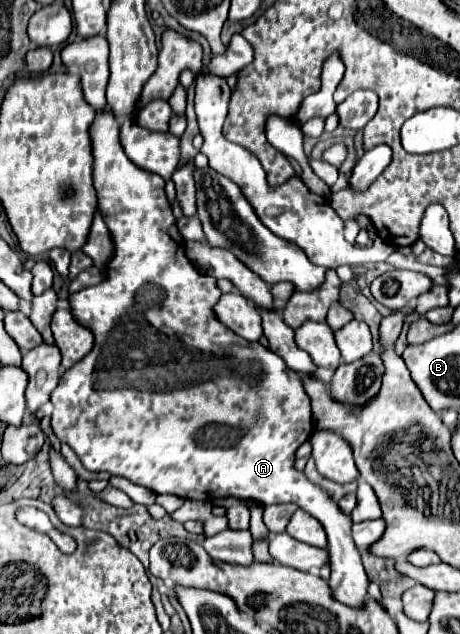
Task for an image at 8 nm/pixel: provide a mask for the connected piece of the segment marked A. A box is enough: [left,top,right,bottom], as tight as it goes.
[51,111,369,605]

